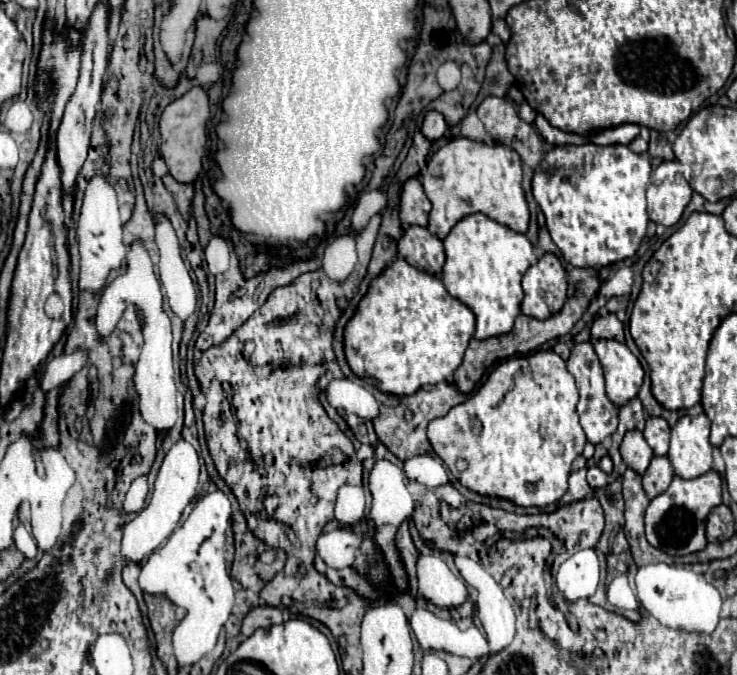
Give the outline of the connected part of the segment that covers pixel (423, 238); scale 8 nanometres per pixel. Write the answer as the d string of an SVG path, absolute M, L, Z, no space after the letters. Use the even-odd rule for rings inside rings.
M420 225L406 227L404 235L398 241L398 257L406 259L412 267L432 275L438 275L442 271L446 259L442 241Z

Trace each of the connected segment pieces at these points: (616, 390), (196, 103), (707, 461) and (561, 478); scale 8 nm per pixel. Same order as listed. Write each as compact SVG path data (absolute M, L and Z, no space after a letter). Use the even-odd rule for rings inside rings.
M596 341L594 349L604 369L608 399L616 407L626 405L638 395L644 381L644 369L640 361L626 345L618 341Z
M192 87L184 97L170 103L162 113L162 119L160 119L160 135L162 135L160 155L166 161L170 175L178 183L190 185L190 183L196 181L198 173L202 171L208 117L210 117L208 95L206 95L206 91L202 87Z
M706 413L696 417L684 415L672 427L668 459L674 473L684 479L694 479L712 469L712 445L708 441L710 419Z
M536 351L500 363L476 395L428 425L428 439L464 487L478 491L480 495L510 499L522 507L544 507L556 503L566 493L570 465L578 455L582 455L586 445L584 431L578 423L576 403L578 389L564 359L554 351ZM456 463L462 463L464 469L458 469Z

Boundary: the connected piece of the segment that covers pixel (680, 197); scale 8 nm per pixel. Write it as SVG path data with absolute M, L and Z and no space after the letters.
M662 161L650 177L646 197L648 215L654 223L676 225L692 197L692 187L682 175L682 165L678 161Z

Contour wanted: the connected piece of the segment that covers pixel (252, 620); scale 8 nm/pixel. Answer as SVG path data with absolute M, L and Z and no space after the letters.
M260 605L260 607L254 607L246 617L244 617L244 623L242 623L242 635L244 637L250 637L256 629L260 627L270 627L270 625L276 625L276 623L282 623L282 611L278 607L270 607L270 605Z

